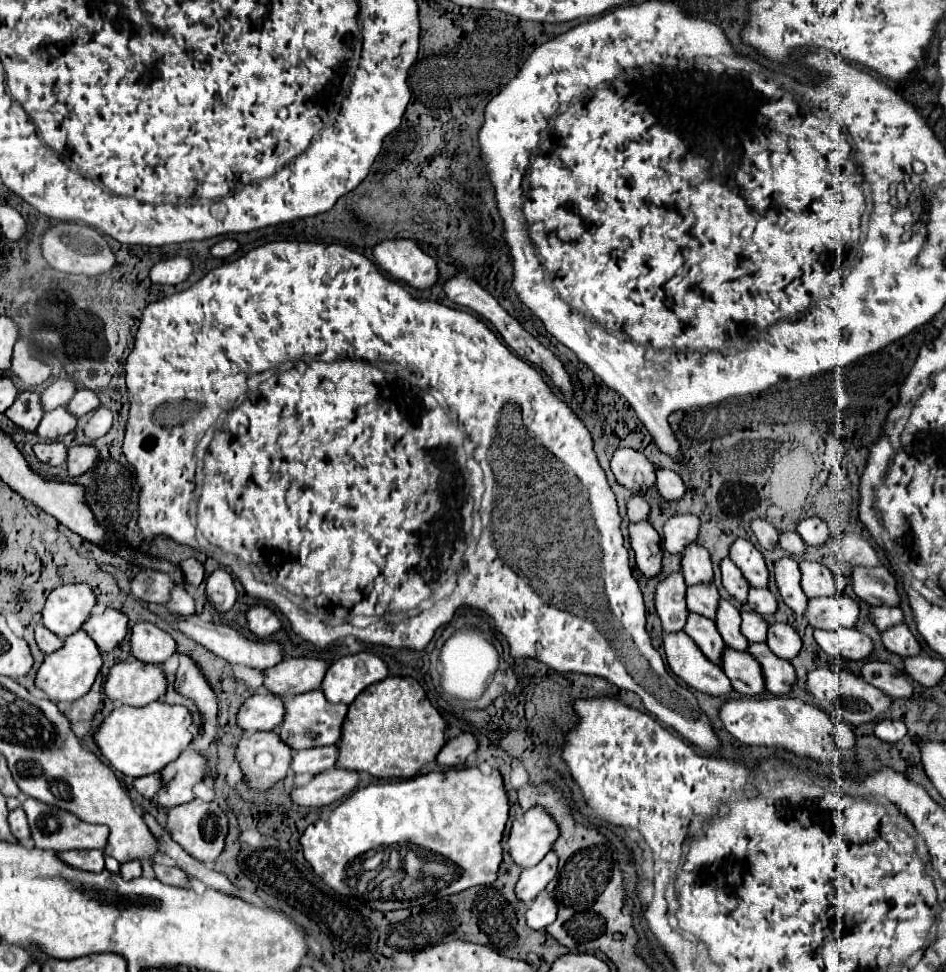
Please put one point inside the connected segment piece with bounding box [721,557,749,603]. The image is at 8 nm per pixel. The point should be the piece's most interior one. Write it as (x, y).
(733, 581)

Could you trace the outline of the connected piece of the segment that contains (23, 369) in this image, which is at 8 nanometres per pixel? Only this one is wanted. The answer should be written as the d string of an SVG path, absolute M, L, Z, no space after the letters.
M17 341L11 357L11 373L21 379L25 385L35 387L49 379L51 369L31 355L31 341Z

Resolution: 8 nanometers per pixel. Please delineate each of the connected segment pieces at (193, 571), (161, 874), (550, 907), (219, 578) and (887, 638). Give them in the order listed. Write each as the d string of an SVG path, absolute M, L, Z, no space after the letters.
M187 559L179 567L181 567L183 581L185 581L187 589L193 589L203 581L203 565L197 559Z
M153 865L155 875L161 883L165 885L173 885L173 887L189 887L189 879L187 875L177 869L177 867L169 867L169 865Z
M541 891L541 895L537 895L537 899L533 899L533 903L529 905L529 909L525 913L527 927L535 929L535 931L545 929L557 917L555 909L557 909L557 905L553 903L553 897L547 891Z
M217 569L209 575L207 587L205 587L207 601L215 607L217 613L225 613L233 607L237 599L237 591L233 585L233 577L225 569Z
M899 623L899 625L883 631L881 641L883 641L885 649L889 649L891 653L895 653L899 657L921 653L921 645L917 643L917 639L913 637L913 633L907 629L905 623Z

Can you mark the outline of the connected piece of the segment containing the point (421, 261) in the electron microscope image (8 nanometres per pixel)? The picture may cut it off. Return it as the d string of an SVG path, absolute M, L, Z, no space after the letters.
M385 239L385 241L379 241L377 247L373 247L373 255L375 255L375 261L381 269L391 273L397 281L409 283L415 289L429 289L437 281L435 261L429 255L425 255L419 249L419 245L411 239Z

